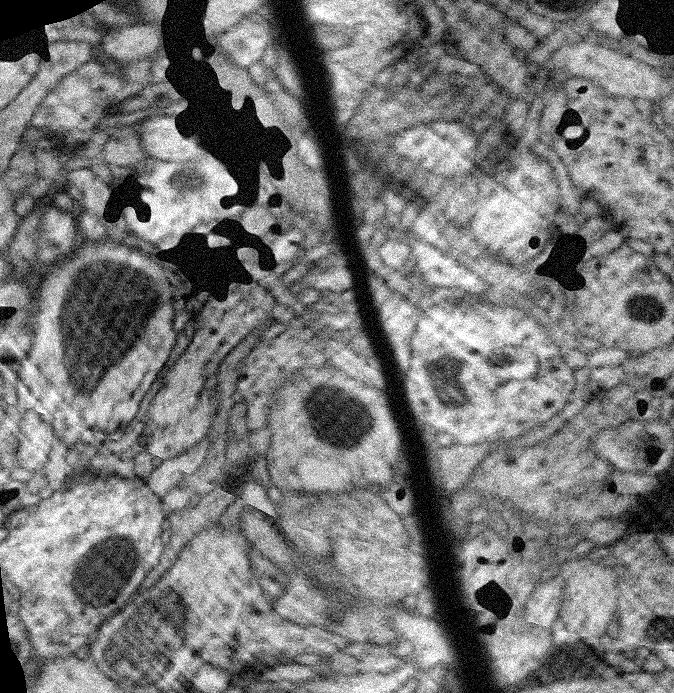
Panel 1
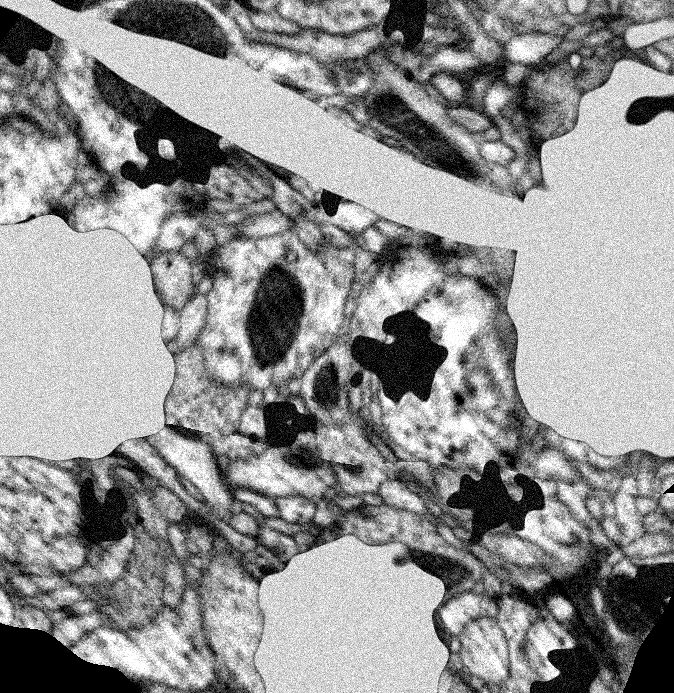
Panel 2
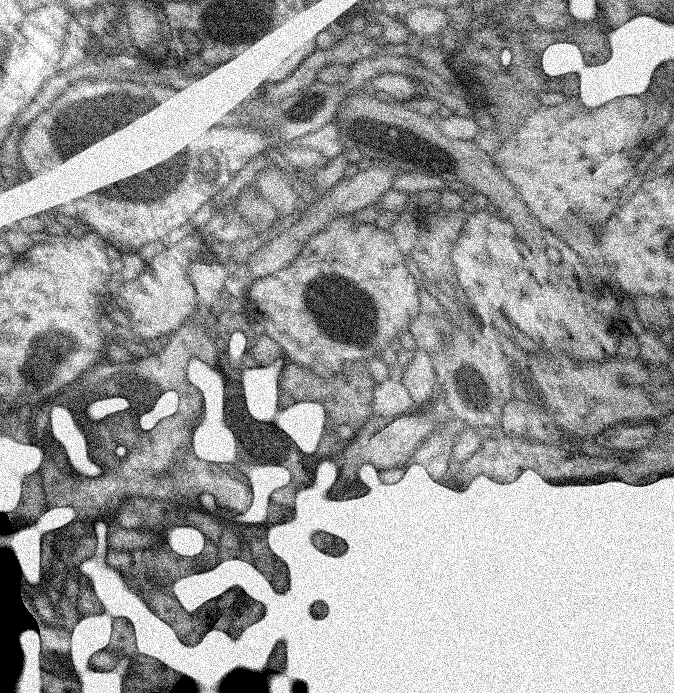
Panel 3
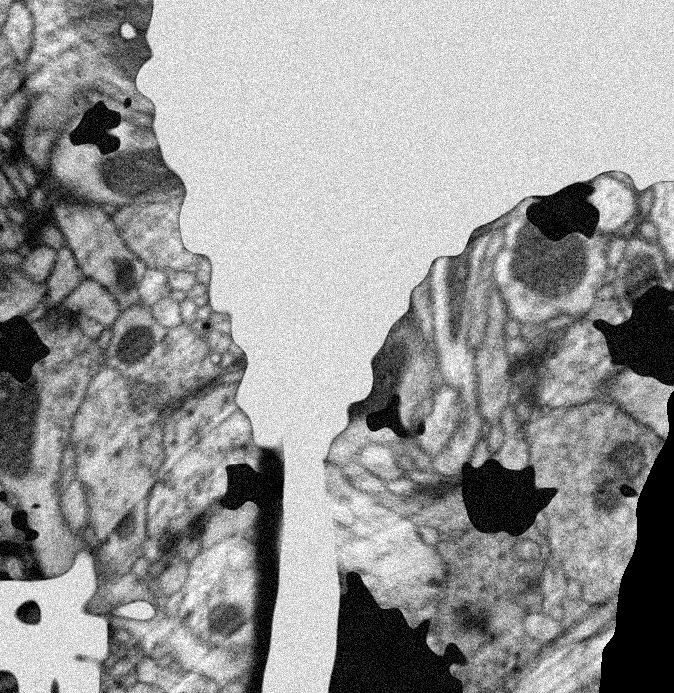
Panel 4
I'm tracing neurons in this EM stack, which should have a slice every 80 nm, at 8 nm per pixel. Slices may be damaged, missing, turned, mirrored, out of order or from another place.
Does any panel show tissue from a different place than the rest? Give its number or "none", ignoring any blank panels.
none

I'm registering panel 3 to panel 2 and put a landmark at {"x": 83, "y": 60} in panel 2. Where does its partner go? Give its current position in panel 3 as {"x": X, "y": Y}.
{"x": 40, "y": 155}

